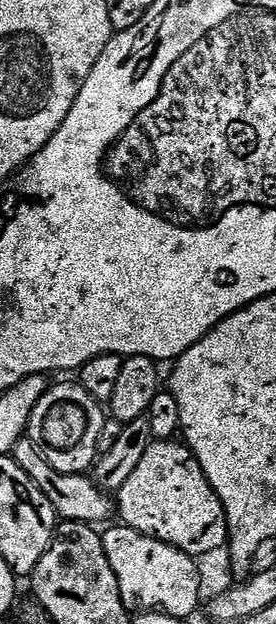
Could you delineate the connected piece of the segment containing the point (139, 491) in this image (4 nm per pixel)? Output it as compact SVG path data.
M178 440L168 442L151 441L148 452L140 459L140 465L128 476L124 488L116 492L116 514L131 530L140 532L149 538L160 540L169 546L175 546L177 550L183 550L185 554L199 556L198 554L210 554L227 545L226 513L222 507L222 501L216 496L216 492L208 484L200 464L194 459L194 453L189 446Z

